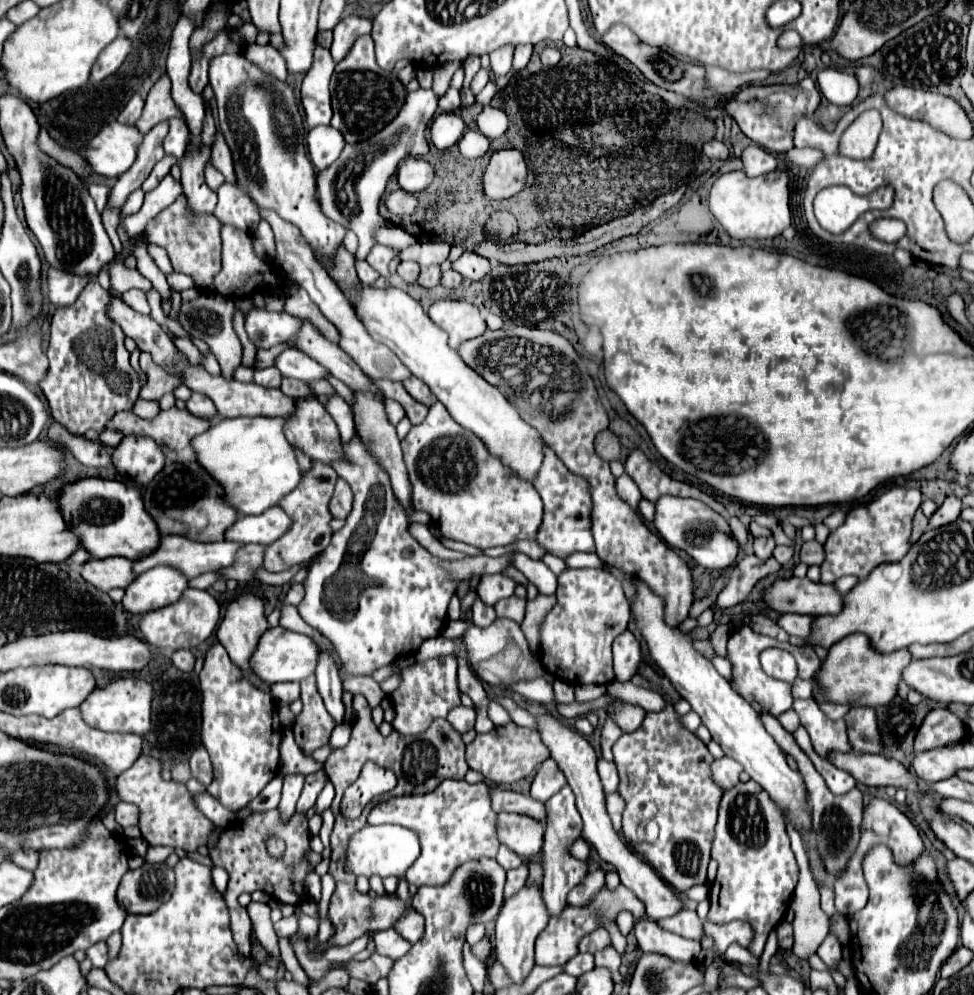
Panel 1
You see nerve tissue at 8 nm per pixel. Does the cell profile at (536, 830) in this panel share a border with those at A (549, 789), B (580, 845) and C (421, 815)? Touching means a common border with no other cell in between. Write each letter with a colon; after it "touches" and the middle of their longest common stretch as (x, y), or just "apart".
A: apart
B: apart
C: touches (496, 830)

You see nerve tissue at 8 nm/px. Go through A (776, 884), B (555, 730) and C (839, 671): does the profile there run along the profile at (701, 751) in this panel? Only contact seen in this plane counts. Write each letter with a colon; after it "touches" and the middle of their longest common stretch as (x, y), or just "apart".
A: touches (715, 824)
B: touches (650, 865)
C: apart

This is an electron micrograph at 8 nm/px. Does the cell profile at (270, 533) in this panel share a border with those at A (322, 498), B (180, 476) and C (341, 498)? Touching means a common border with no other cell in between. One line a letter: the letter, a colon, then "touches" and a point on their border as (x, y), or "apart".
A: touches (288, 529)
B: touches (229, 526)
C: apart

